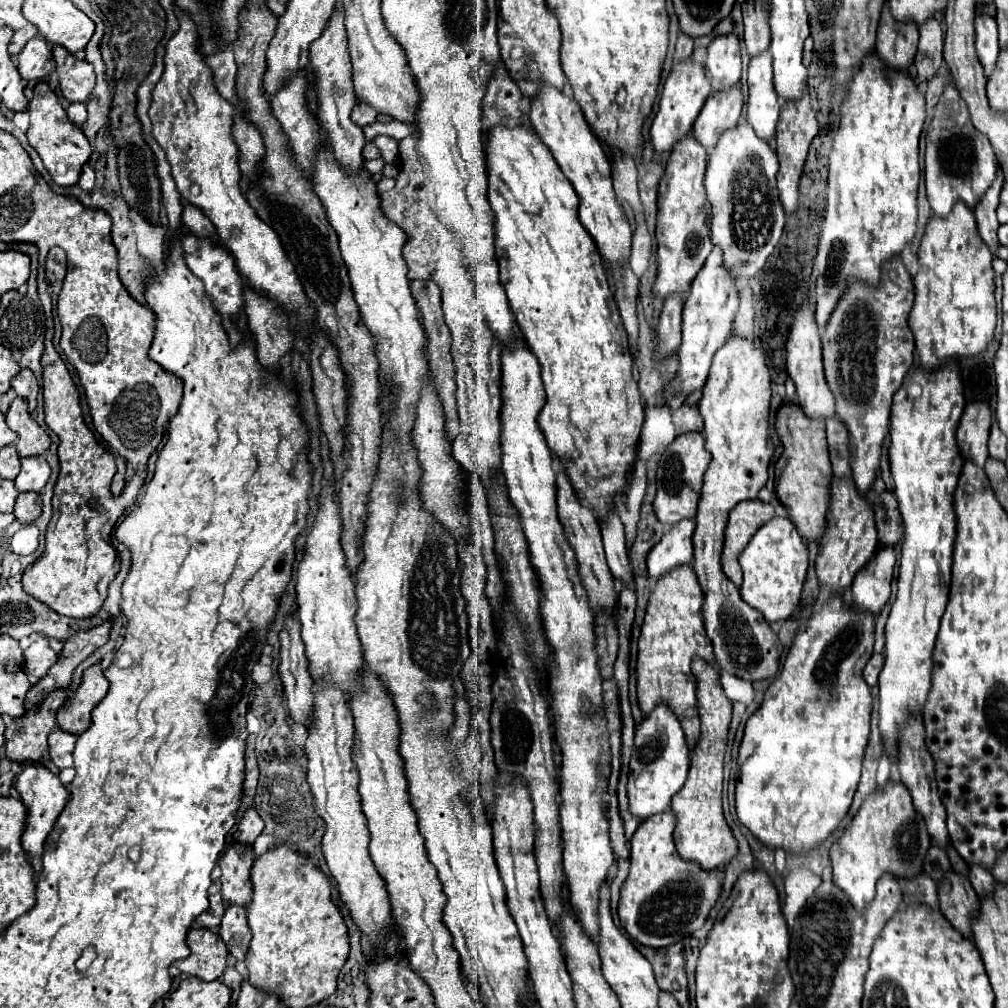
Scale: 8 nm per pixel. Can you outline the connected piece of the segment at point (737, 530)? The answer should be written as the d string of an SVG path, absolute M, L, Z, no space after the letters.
M759 499L741 501L731 513L725 531L725 547L721 555L721 565L725 575L735 583L741 585L741 567L737 563L739 553L745 549L749 539L755 531L775 517L775 509L771 503L763 503Z

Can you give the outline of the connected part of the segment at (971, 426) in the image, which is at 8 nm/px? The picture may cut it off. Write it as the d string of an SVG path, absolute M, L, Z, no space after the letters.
M985 401L967 403L957 427L957 443L963 459L969 459L979 467L983 467L985 459L989 457L989 451L987 451L989 427L991 427L989 403Z

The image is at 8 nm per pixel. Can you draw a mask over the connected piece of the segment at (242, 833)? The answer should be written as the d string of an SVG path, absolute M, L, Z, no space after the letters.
M245 809L243 821L239 823L237 831L233 833L233 843L253 847L257 835L261 835L261 831L263 831L263 819L259 817L259 813L255 809Z

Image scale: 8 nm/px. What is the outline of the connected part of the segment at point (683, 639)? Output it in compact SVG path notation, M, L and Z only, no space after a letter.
M691 565L675 567L675 571L671 571L671 575L663 575L663 579L655 583L651 597L649 597L647 615L645 615L645 621L641 627L641 637L639 637L639 659L637 659L637 695L639 695L639 707L641 707L643 715L647 715L659 701L667 701L667 705L679 717L691 749L695 747L695 741L699 739L699 715L697 715L697 697L695 697L697 685L695 685L695 677L691 673L691 659L701 657L707 663L715 665L713 645L703 627L701 605L703 605L703 591L697 583L697 575Z

